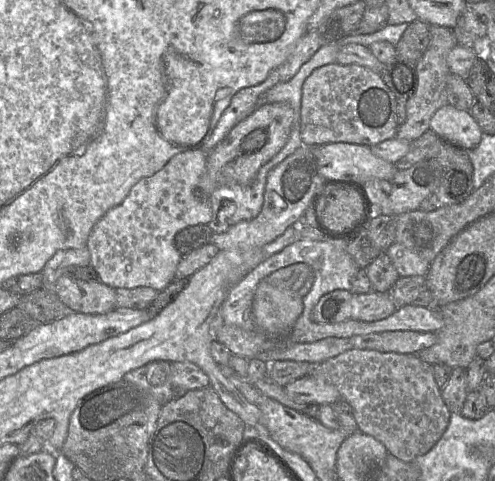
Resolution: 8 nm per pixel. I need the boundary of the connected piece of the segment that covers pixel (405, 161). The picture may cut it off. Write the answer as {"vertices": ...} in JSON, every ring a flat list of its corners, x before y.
{"vertices":[[431,130,426,131,419,138,411,142,408,153,395,163,398,170,408,169,420,161,431,159,437,160,441,165,441,177,438,179,438,185,421,202,420,210,434,211,448,205,457,204,472,194,475,190,473,186,473,165,468,151,442,139]]}

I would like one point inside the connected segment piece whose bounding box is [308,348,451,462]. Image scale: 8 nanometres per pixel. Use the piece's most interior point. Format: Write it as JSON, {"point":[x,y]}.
{"point":[394,397]}

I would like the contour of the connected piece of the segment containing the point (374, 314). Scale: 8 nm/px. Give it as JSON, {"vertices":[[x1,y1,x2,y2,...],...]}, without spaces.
{"vertices":[[371,291,367,294,354,294,352,306,352,319,362,322,385,319,397,310,388,292,378,293]]}

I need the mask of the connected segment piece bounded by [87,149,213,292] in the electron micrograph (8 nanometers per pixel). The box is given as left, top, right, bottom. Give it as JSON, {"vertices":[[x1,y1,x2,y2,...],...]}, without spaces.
{"vertices":[[193,149,173,156,158,172,139,180,121,204,110,209,93,227,87,248,90,265,97,272,99,281,113,289,149,287,164,290,174,279,182,255,174,247,175,235,189,226,208,224,213,212,207,198,198,193,198,185,206,168,208,153]]}

